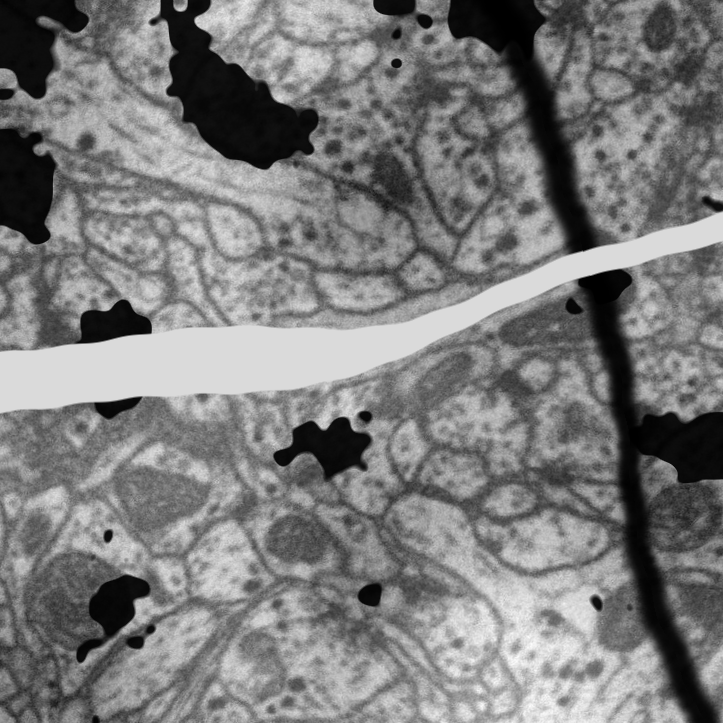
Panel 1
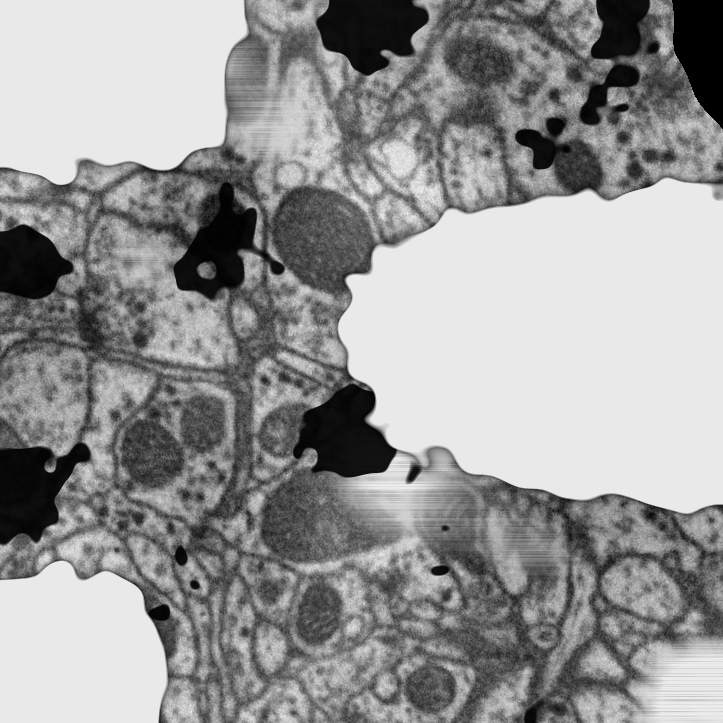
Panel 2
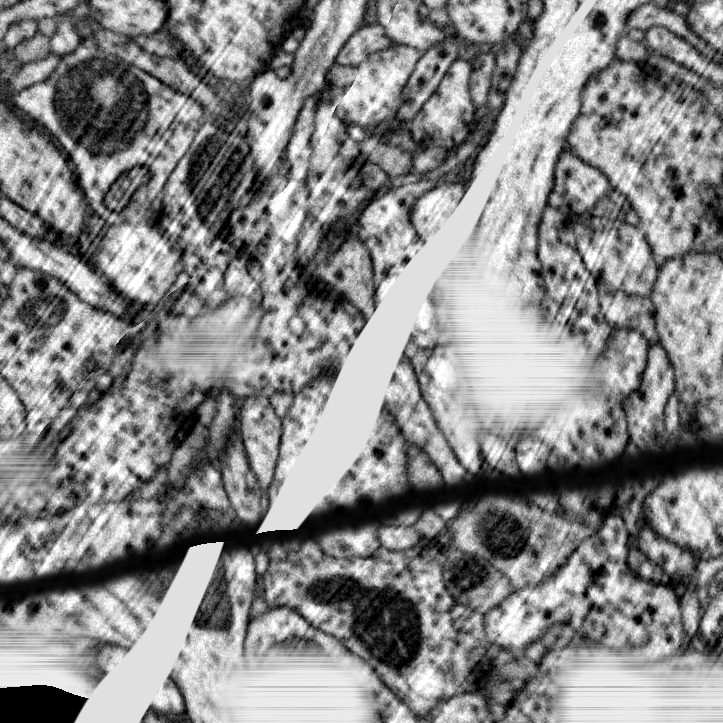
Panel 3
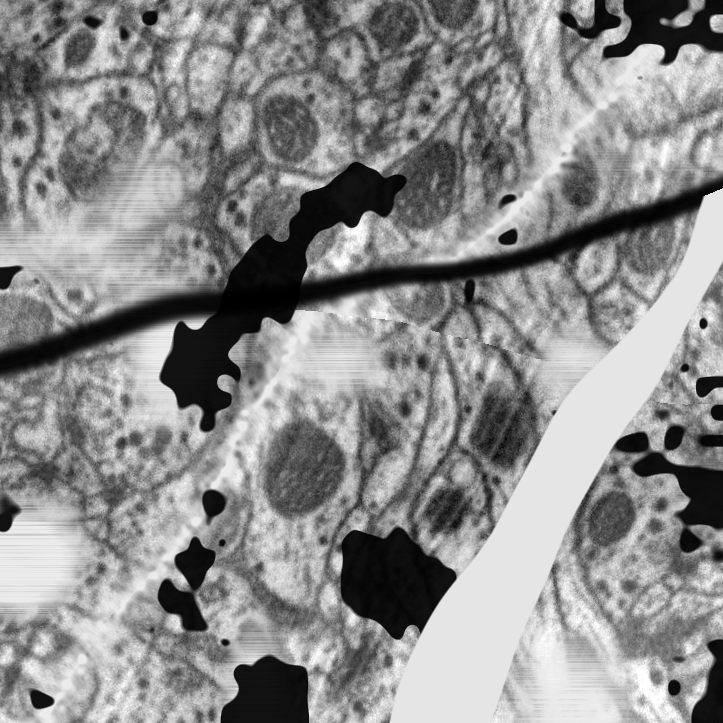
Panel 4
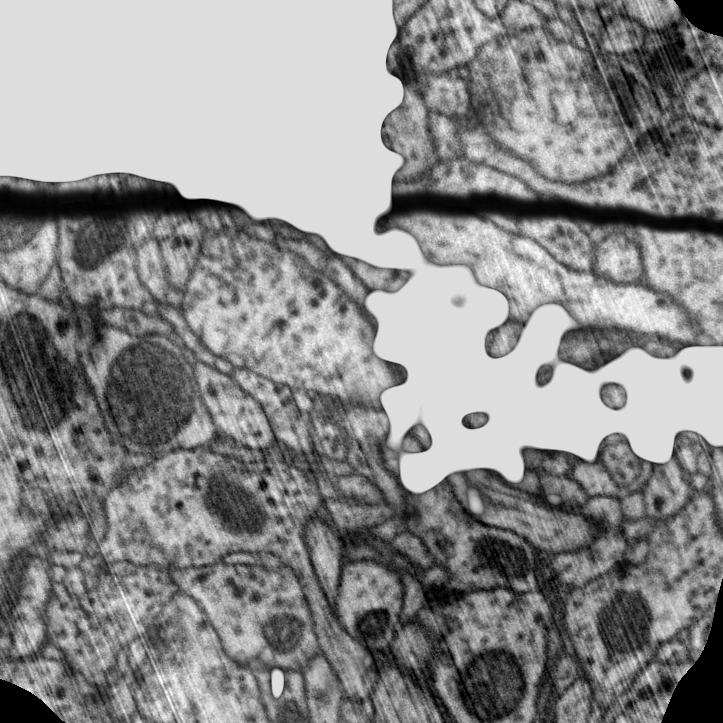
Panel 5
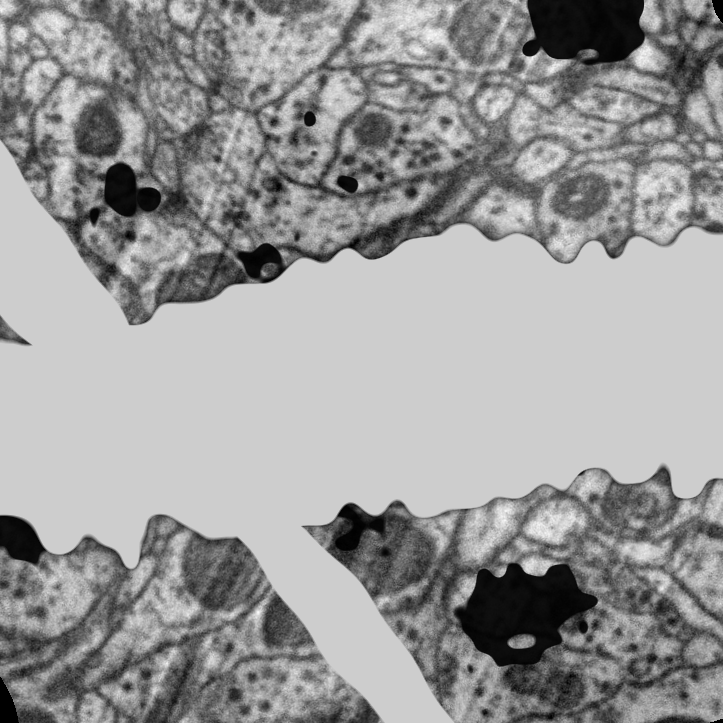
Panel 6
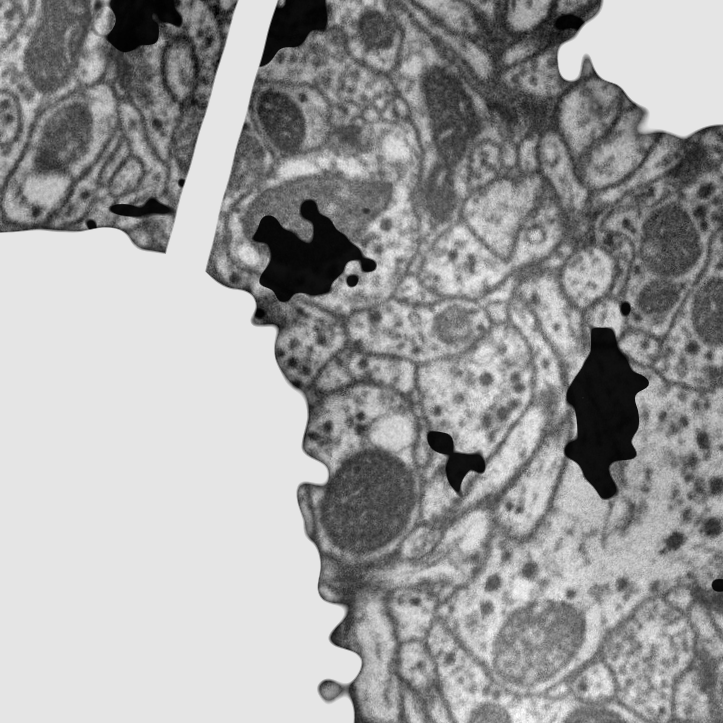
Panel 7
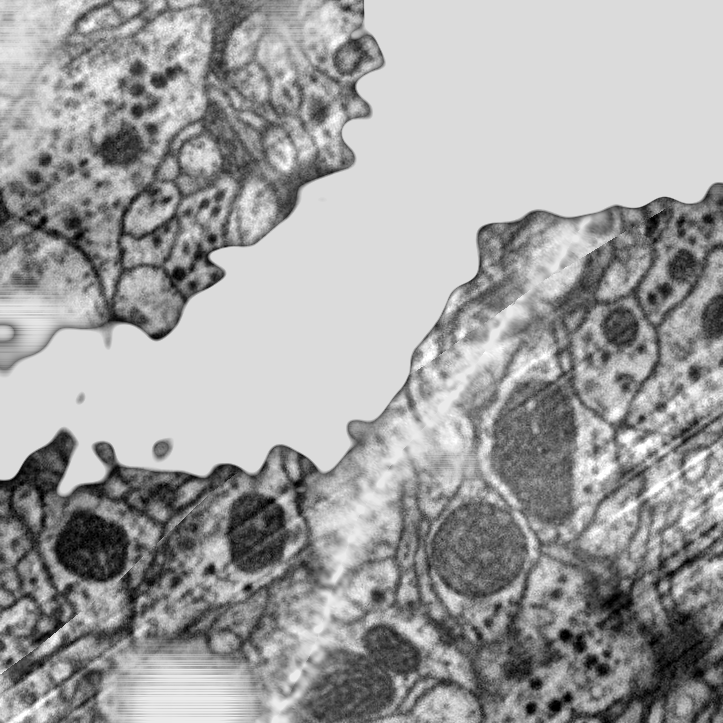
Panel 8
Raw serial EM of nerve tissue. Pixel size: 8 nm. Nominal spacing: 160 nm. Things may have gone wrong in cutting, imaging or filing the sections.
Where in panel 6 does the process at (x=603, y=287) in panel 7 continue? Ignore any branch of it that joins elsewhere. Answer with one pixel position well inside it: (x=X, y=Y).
(x=559, y=520)

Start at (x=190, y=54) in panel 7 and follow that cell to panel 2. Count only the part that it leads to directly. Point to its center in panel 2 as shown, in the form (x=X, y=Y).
(x=271, y=648)

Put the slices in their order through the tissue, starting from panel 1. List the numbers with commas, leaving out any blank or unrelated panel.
1, 3, 5, 8, 6, 4, 2, 7

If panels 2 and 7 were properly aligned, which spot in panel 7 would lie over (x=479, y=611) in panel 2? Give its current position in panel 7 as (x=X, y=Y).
(x=440, y=98)

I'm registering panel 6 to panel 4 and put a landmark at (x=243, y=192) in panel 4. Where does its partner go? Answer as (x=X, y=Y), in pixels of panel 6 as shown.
(x=506, y=169)

